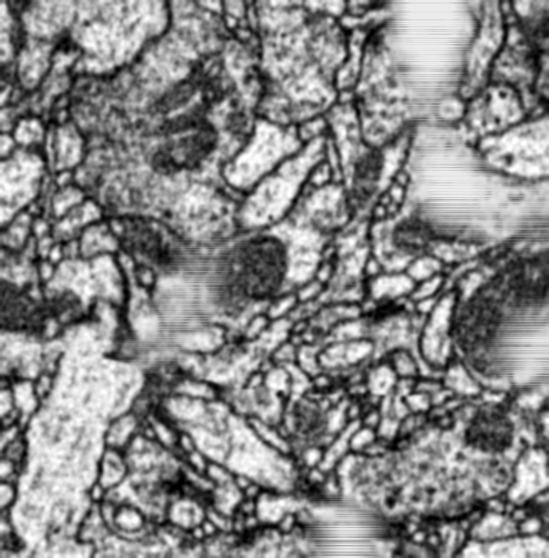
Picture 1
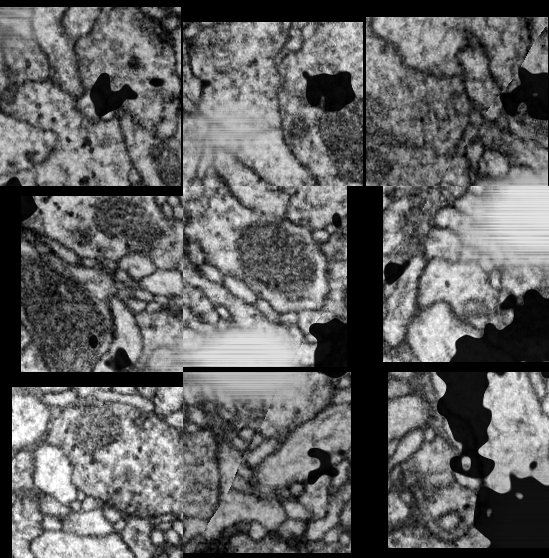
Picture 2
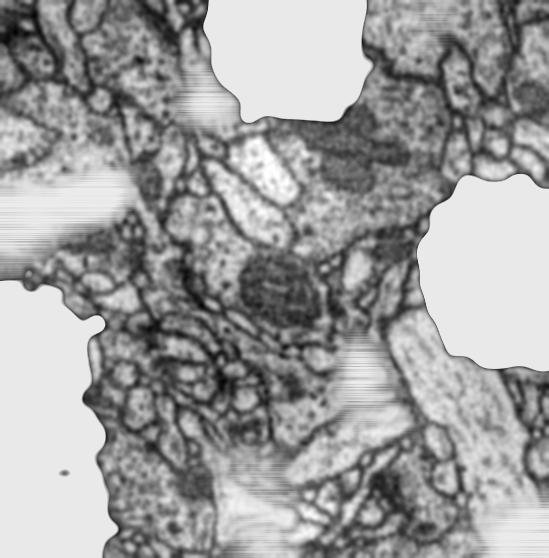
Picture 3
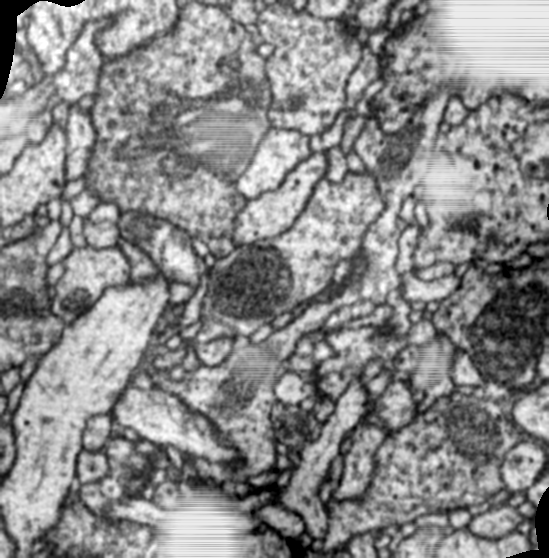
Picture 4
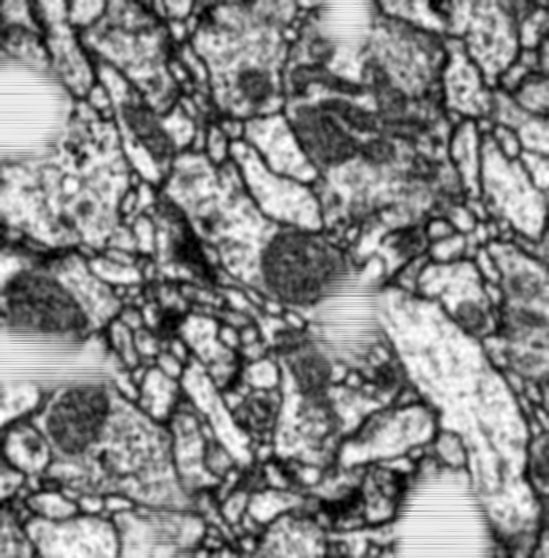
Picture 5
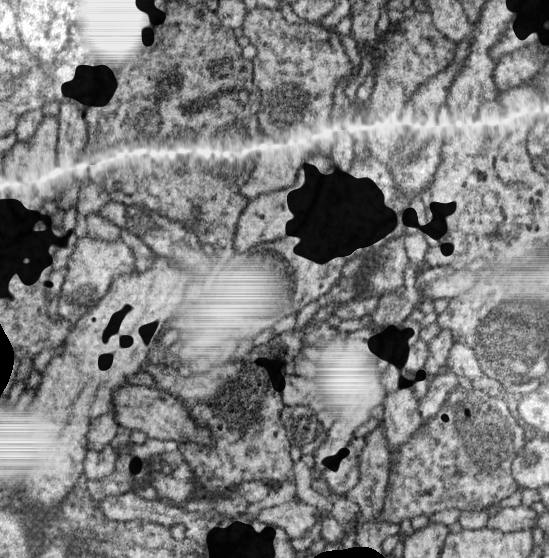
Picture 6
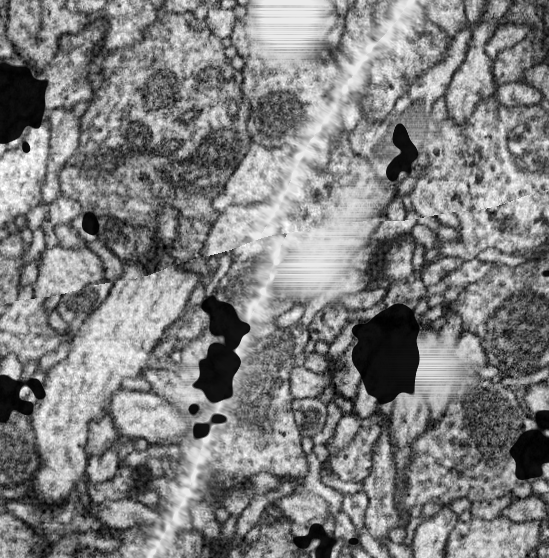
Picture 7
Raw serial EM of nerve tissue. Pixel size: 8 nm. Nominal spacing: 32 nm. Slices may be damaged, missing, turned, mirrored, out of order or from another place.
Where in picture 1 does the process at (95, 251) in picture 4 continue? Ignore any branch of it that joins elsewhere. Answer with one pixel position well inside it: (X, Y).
(77, 281)

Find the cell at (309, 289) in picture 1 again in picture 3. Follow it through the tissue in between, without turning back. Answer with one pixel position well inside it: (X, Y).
(210, 304)

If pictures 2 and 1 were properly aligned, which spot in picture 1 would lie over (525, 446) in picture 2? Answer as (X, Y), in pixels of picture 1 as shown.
(54, 445)

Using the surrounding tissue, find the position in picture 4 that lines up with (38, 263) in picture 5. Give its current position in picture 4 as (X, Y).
(513, 279)

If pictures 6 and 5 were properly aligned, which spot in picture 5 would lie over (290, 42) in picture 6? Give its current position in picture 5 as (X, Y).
(252, 24)

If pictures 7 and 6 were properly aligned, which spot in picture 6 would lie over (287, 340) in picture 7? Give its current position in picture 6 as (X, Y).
(277, 349)

